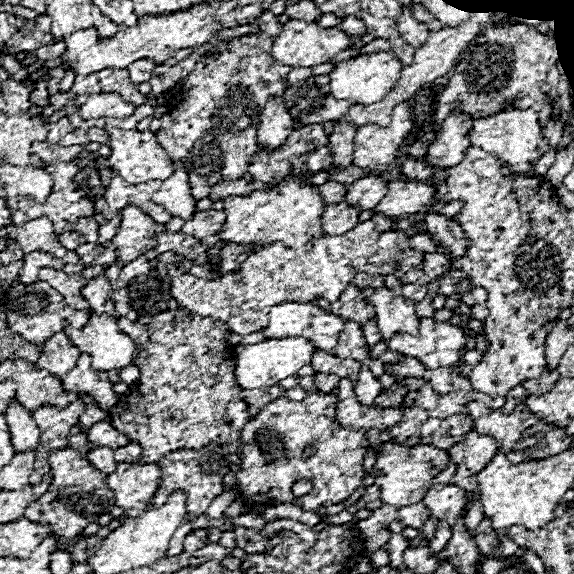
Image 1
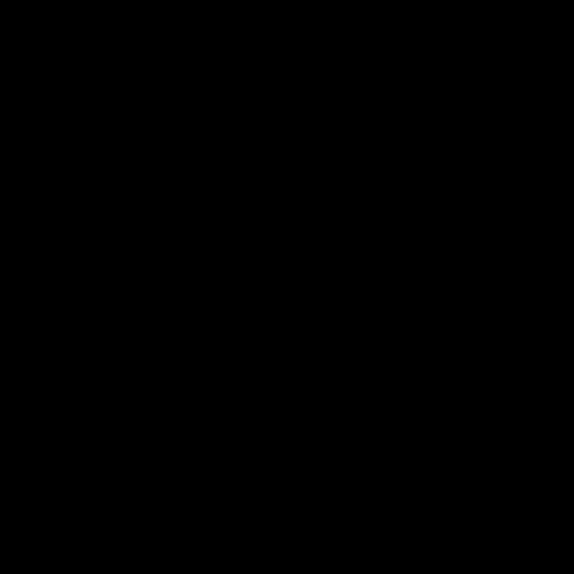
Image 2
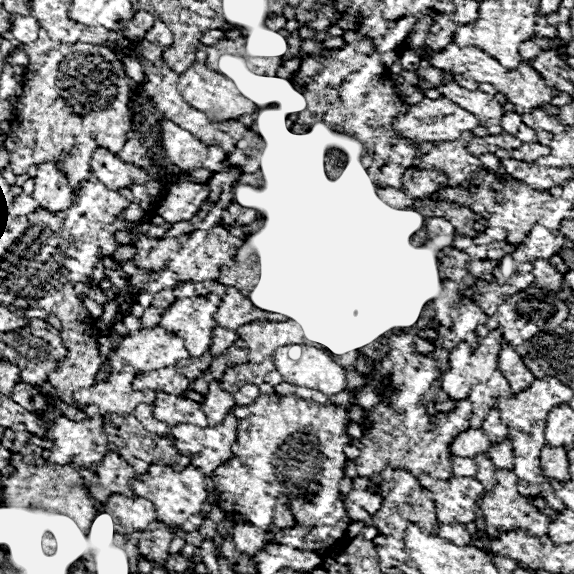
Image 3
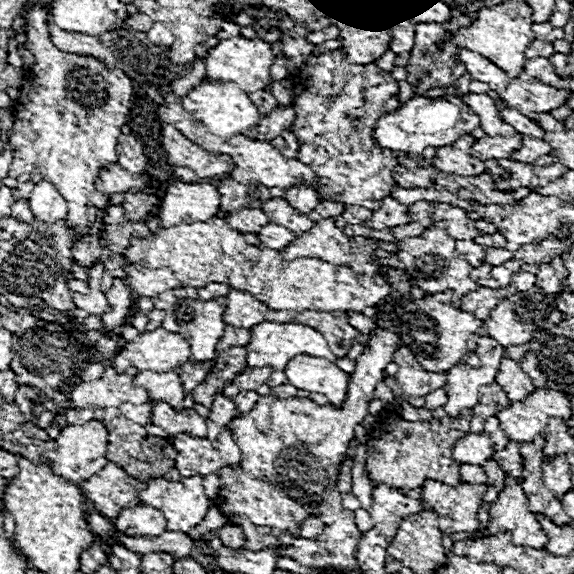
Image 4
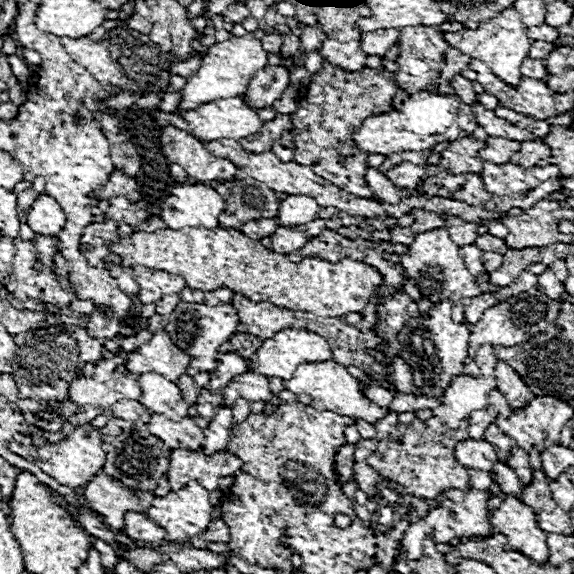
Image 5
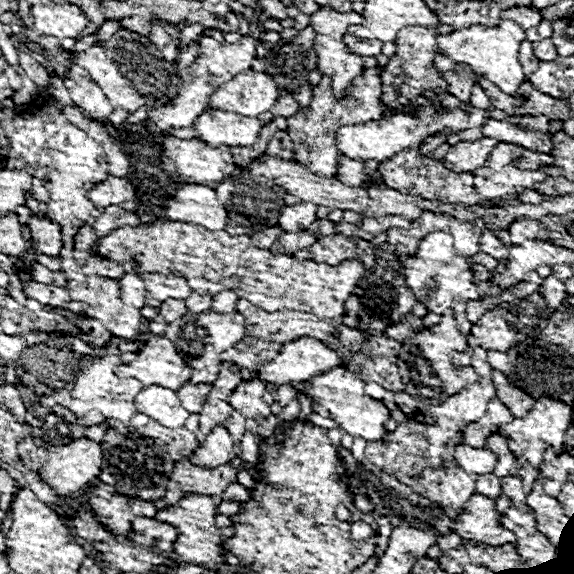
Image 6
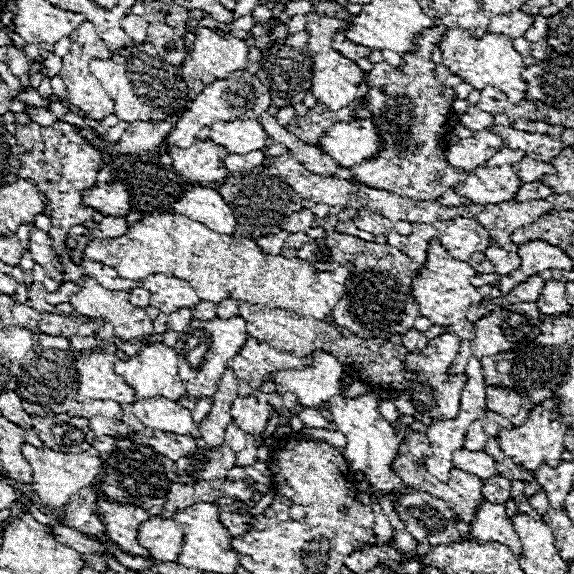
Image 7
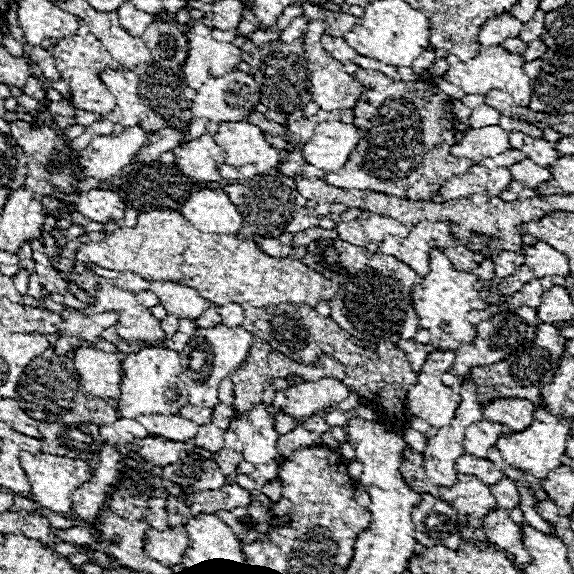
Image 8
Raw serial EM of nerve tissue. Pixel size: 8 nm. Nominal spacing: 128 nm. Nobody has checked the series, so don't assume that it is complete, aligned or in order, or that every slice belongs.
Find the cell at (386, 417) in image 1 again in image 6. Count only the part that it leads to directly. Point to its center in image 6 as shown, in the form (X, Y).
(188, 478)

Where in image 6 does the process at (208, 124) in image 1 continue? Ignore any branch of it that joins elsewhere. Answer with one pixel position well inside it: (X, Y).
(313, 129)

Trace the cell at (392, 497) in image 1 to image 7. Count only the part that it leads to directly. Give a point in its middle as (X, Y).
(207, 547)

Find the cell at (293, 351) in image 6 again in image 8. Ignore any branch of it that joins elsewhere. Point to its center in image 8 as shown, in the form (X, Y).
(304, 402)

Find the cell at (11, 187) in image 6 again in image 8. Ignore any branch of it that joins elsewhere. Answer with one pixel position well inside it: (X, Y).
(22, 221)

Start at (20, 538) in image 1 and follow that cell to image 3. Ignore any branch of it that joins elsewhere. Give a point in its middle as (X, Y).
(537, 554)

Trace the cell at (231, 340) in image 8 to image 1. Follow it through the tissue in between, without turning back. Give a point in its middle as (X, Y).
(393, 315)

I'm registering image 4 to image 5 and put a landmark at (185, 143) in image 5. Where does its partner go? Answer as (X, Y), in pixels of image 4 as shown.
(185, 143)

